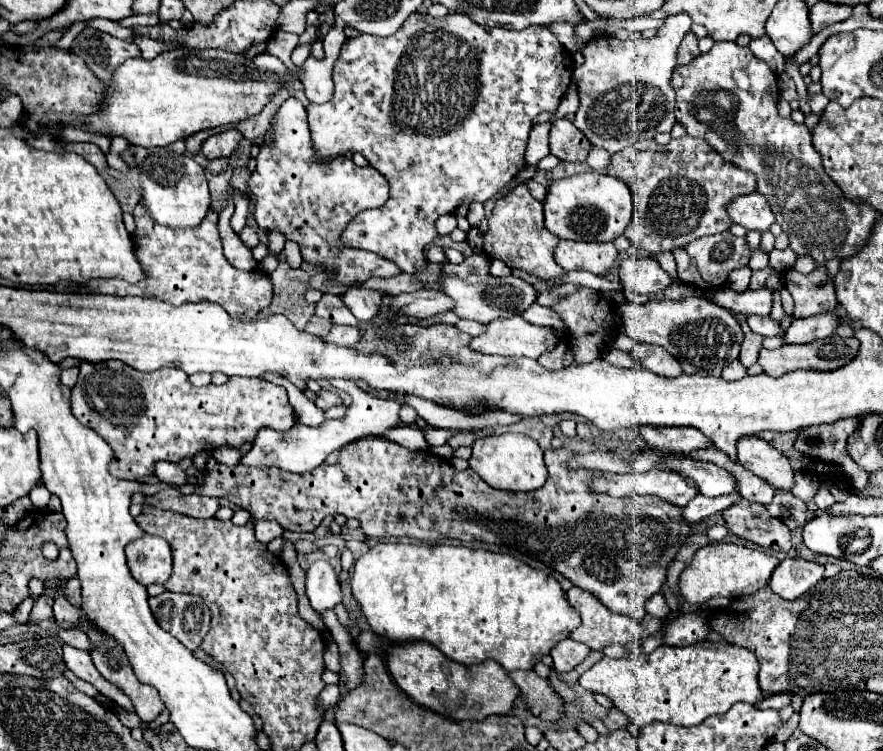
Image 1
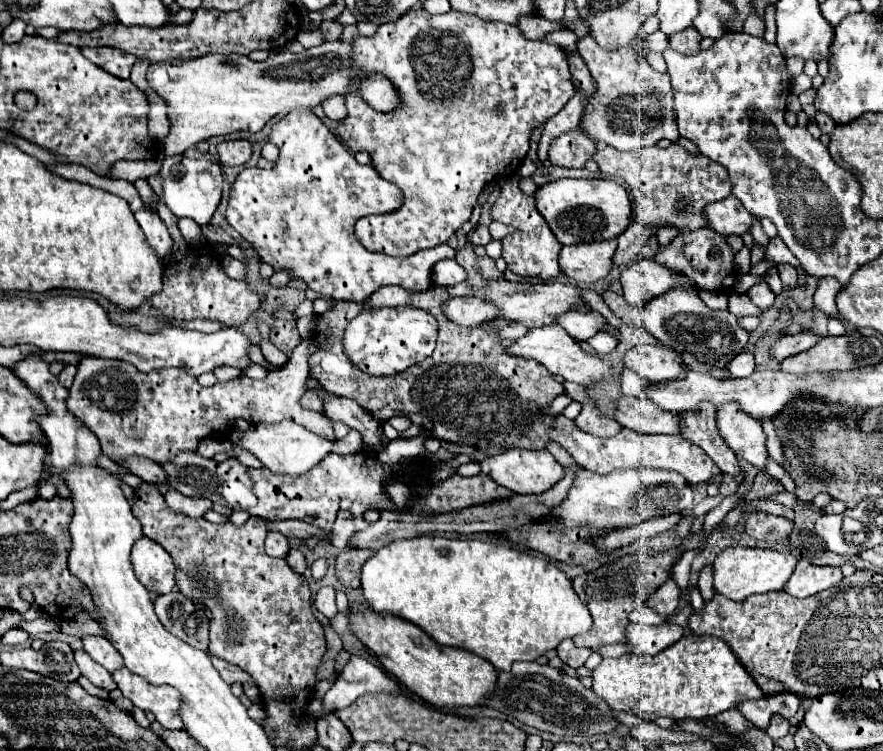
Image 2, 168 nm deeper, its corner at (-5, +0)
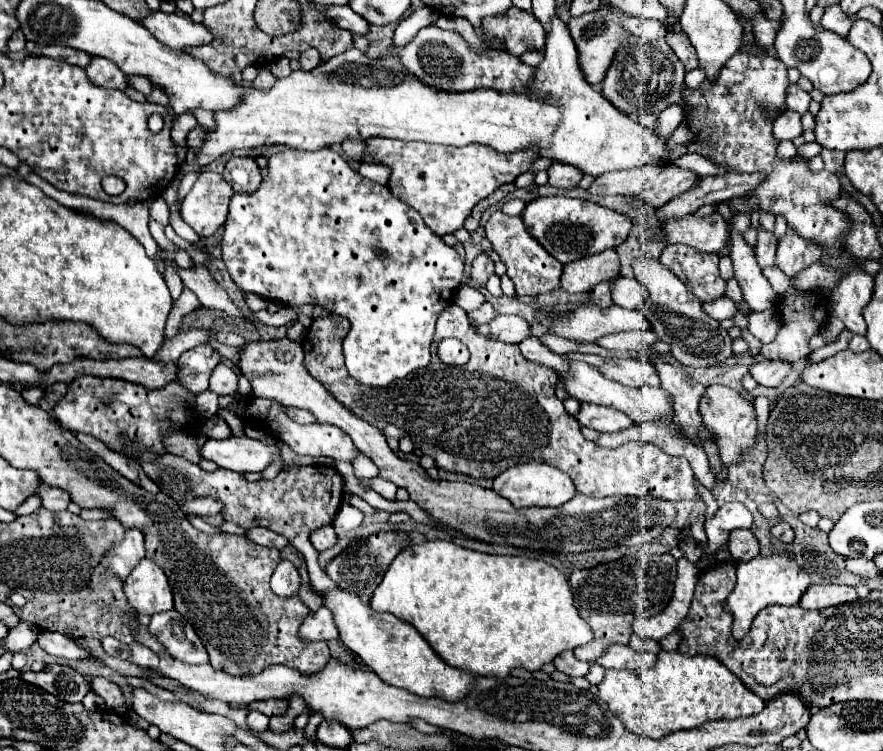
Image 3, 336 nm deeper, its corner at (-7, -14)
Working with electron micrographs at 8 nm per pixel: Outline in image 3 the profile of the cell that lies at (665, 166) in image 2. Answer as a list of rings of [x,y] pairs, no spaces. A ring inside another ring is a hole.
[[[667,164],[667,166],[641,166],[641,168],[631,168],[631,170],[613,170],[613,172],[605,172],[603,176],[599,176],[591,186],[589,192],[591,194],[621,194],[621,196],[641,196],[649,206],[660,208],[681,196],[683,192],[687,192],[693,184],[695,184],[697,176],[691,170],[683,170],[677,168],[675,164]]]

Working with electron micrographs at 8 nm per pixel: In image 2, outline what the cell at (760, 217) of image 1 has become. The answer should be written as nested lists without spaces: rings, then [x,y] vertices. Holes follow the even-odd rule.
[[[729,196],[705,206],[705,220],[709,222],[709,228],[715,230],[717,234],[731,236],[749,232],[749,226],[755,220],[755,216],[749,214],[741,206],[741,202],[737,202],[737,198]]]

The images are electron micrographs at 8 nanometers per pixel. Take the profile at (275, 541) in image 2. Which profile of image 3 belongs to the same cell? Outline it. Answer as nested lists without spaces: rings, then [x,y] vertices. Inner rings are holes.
[[[279,560],[275,572],[271,576],[271,590],[279,596],[293,596],[299,590],[299,574],[297,568],[289,560]]]

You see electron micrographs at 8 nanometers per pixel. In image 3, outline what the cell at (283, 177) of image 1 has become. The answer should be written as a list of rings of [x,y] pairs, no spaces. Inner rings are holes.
[[[285,148],[283,152],[277,152],[269,158],[269,178],[261,182],[259,190],[253,194],[233,194],[231,198],[231,212],[227,214],[225,220],[225,232],[223,232],[223,262],[233,278],[233,282],[245,290],[259,294],[267,300],[277,300],[285,306],[303,306],[303,304],[317,304],[333,314],[345,316],[351,322],[351,332],[343,340],[343,354],[345,354],[345,366],[351,378],[359,380],[363,386],[371,388],[387,388],[395,380],[401,380],[403,376],[409,376],[421,368],[427,368],[431,362],[431,344],[433,344],[433,334],[435,334],[435,322],[439,312],[453,302],[455,290],[461,286],[461,276],[463,276],[463,260],[455,252],[455,248],[443,244],[441,238],[437,238],[421,220],[421,216],[407,204],[403,204],[399,198],[395,198],[387,186],[381,186],[377,182],[371,182],[363,178],[359,172],[353,172],[353,168],[343,160],[341,154],[335,150],[321,148],[315,152],[305,152],[305,150],[295,150],[295,148]],[[375,248],[381,248],[387,256],[375,256]]]

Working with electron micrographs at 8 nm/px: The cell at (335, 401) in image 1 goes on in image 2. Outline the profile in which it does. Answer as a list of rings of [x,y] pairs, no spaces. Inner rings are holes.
[[[307,390],[303,396],[301,396],[301,406],[303,408],[309,408],[313,412],[323,412],[323,398],[319,392],[315,390]]]

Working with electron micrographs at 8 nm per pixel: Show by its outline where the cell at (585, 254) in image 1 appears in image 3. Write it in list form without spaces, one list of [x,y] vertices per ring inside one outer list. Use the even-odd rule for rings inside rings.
[[[605,250],[601,254],[587,256],[583,260],[575,260],[563,266],[561,288],[569,294],[591,292],[595,284],[603,280],[611,280],[611,276],[619,274],[619,256],[615,250]]]

